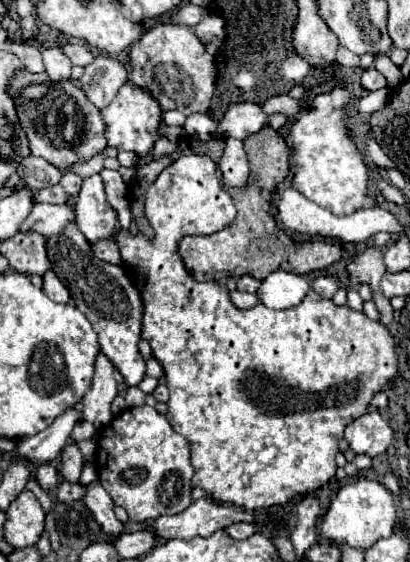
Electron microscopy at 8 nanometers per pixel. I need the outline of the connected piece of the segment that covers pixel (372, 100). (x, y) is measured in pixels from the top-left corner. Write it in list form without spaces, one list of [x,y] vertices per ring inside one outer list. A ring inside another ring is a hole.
[[[383,88],[383,90],[375,90],[375,92],[367,92],[361,96],[361,100],[357,102],[357,110],[361,114],[373,114],[373,112],[379,112],[385,108],[389,100],[389,90]]]

